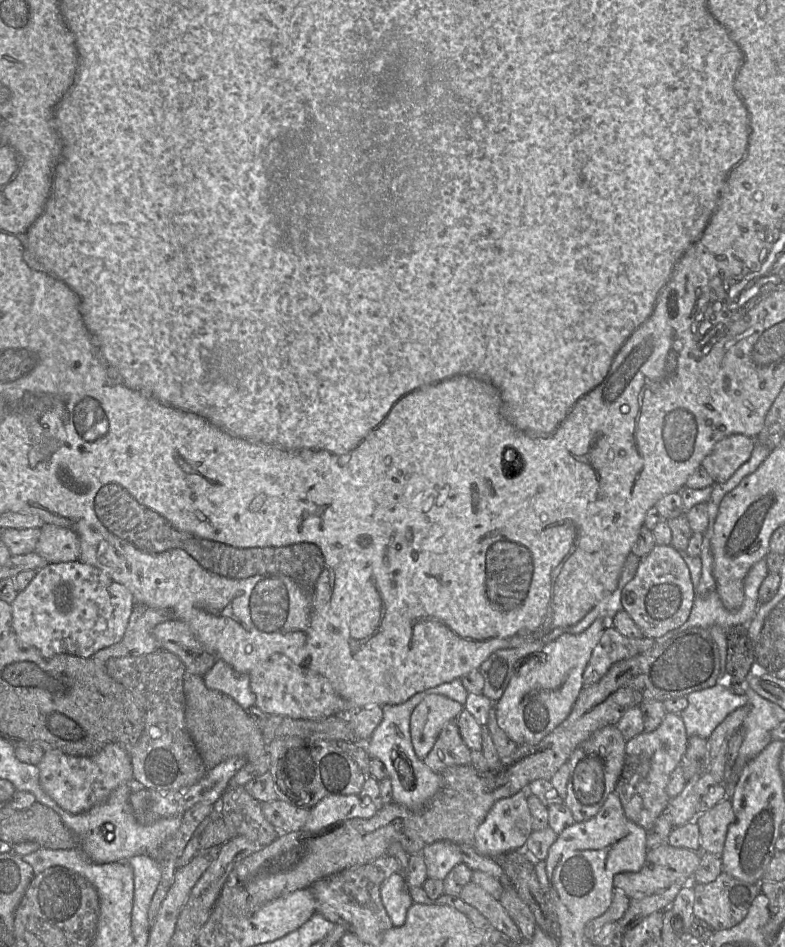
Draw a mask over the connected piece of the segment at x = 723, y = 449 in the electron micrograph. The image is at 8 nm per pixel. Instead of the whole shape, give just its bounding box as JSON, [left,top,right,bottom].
[701,434,755,483]

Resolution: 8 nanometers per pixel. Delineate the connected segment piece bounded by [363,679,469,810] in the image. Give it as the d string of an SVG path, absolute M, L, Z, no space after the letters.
M454 679L451 682L418 692L402 704L383 705L381 706L383 710L382 721L370 739L363 743L369 756L379 759L384 764L392 784L393 802L412 810L422 809L443 786L441 775L433 772L417 757L411 742L411 714L414 708L429 694L444 695L464 705L469 693L463 686L461 679Z

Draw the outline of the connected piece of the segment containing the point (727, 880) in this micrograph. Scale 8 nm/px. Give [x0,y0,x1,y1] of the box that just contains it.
[694,872,761,931]

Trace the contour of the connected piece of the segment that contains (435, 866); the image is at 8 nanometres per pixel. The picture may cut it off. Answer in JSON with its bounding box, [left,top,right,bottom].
[421,840,462,881]

